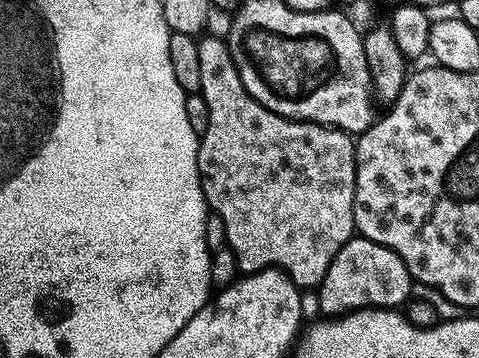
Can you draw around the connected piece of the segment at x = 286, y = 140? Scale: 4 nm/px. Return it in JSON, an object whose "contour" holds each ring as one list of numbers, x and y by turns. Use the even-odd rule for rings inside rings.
{"contour":[[204,35,199,40,199,53,201,54,201,86,199,92,209,106,209,126,199,137,199,177,203,193,207,199,207,207,216,212,225,222,227,247,233,250,237,258,240,273,250,274,260,272,266,268,277,268,284,272,288,278,301,290,315,290,325,278,325,270,329,270,329,262,337,258,337,250,345,246,355,235,355,219,353,218,353,198,355,197,355,146,356,141,340,128,328,128,326,124,313,124,301,120,291,120,288,116,277,114,261,102,257,102,245,90,241,82,241,74,233,60,231,48,226,39]]}

